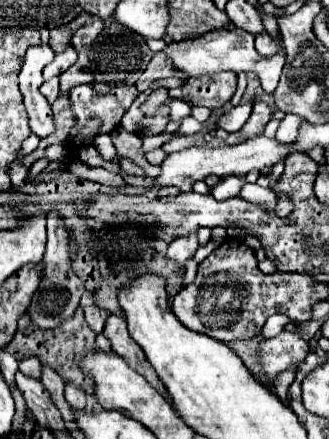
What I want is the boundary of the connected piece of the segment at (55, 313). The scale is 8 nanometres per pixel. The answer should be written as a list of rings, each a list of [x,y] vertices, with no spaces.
[[[48,211],[48,245],[44,253],[44,275],[40,281],[38,291],[32,297],[32,303],[28,307],[30,321],[42,329],[52,329],[60,325],[62,321],[70,319],[80,305],[80,297],[84,295],[84,283],[74,275],[70,267],[70,257],[68,257],[68,229],[62,223],[62,215],[58,211]]]

